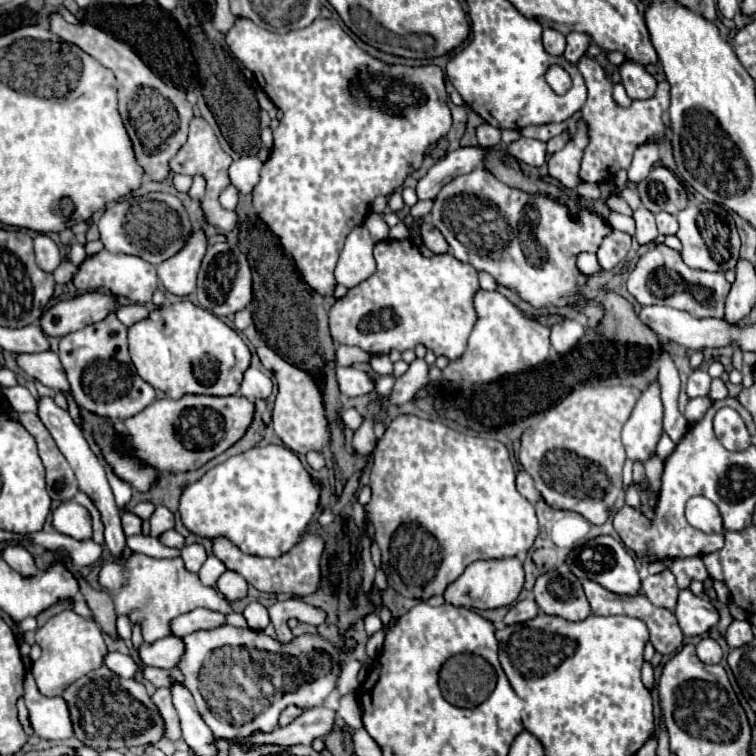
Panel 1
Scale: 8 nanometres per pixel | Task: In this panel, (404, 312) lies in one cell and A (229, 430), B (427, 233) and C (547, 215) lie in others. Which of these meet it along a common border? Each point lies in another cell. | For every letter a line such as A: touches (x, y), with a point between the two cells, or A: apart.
A: apart
B: touches (442, 253)
C: touches (463, 262)

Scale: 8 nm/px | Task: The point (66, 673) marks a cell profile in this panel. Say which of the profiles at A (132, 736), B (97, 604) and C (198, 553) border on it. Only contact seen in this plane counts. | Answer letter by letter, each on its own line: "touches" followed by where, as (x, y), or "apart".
A: touches (80, 677)
B: touches (97, 624)
C: apart

